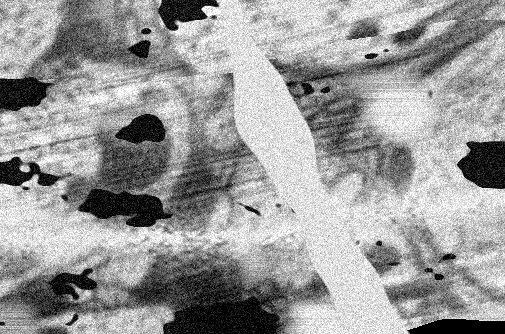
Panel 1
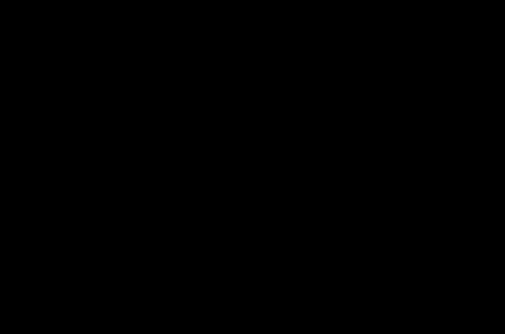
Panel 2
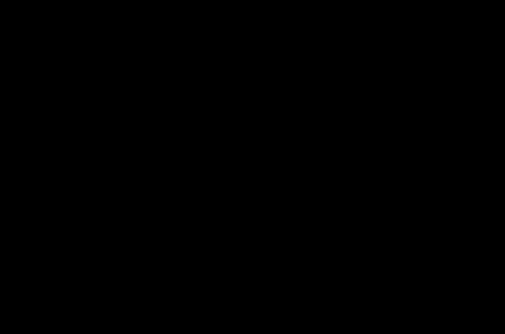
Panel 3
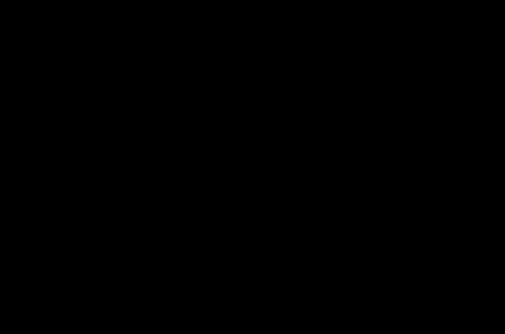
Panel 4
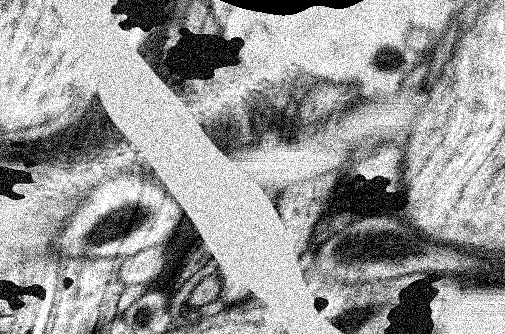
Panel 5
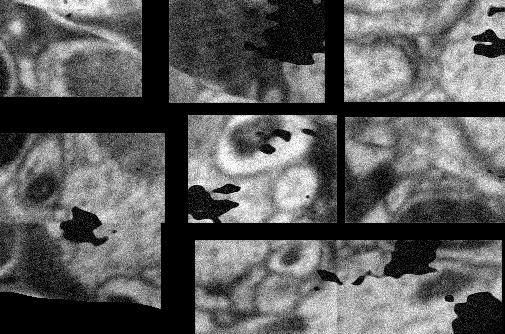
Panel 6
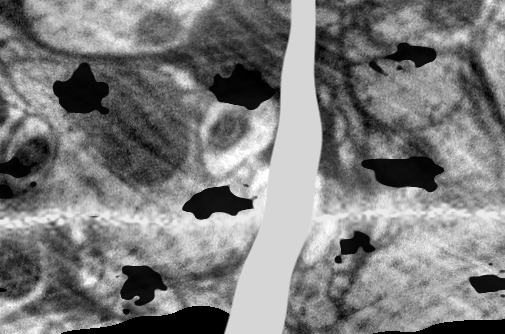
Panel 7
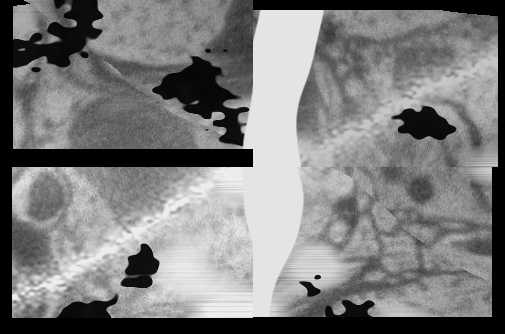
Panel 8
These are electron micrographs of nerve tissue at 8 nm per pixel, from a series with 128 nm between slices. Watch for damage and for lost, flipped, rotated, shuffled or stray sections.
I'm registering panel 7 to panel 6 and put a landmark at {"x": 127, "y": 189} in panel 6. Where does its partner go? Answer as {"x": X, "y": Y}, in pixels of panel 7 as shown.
{"x": 122, "y": 180}

